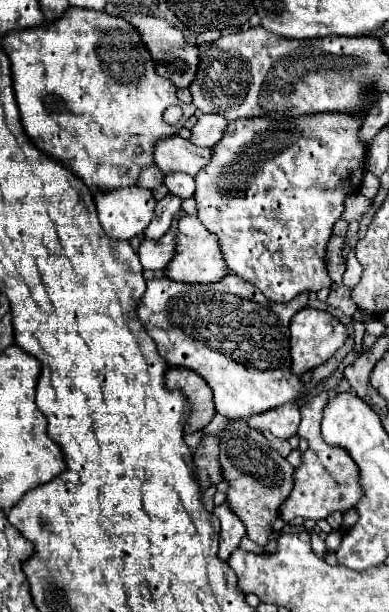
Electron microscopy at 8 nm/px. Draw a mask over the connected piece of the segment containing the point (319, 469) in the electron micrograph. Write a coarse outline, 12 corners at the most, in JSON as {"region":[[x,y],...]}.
{"region":[[329,391],[301,407],[309,449],[279,507],[285,523],[327,519],[363,497],[349,453],[323,441]]}

